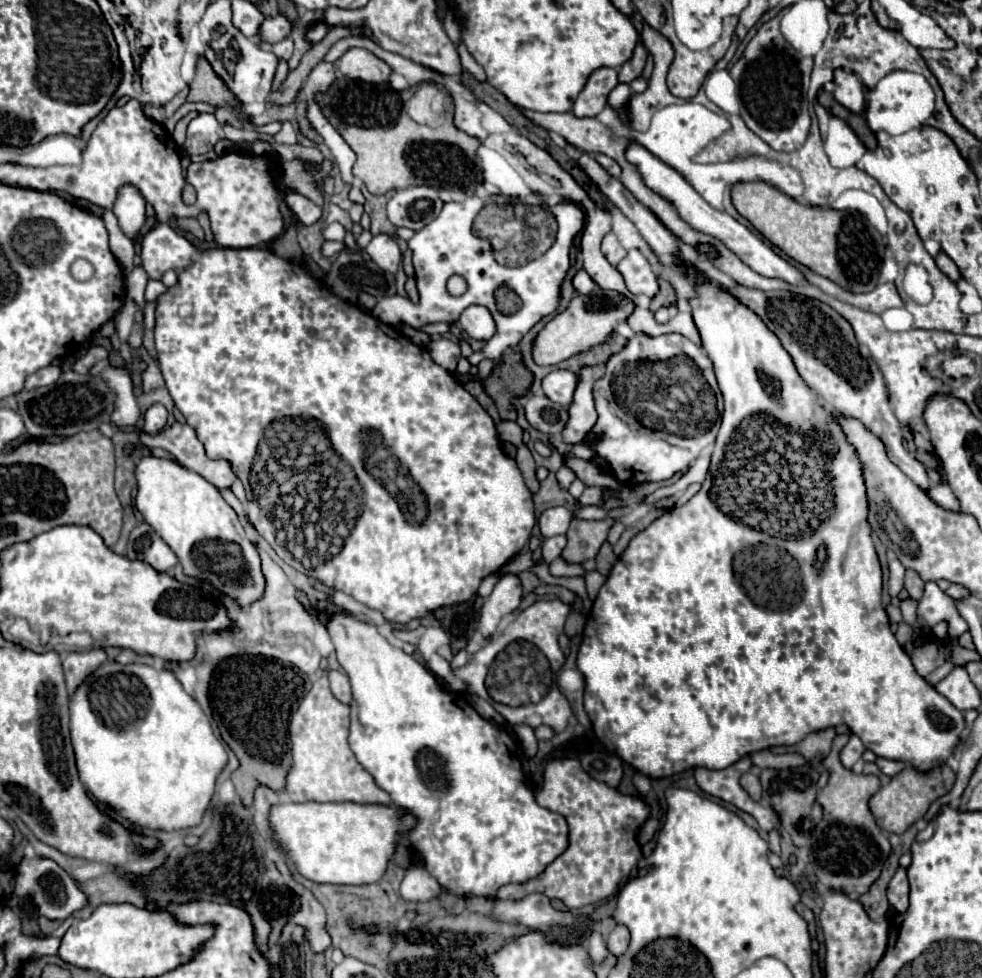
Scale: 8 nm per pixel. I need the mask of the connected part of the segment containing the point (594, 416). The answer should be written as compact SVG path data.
M584 367L580 373L580 383L574 393L574 401L568 407L570 421L562 433L564 443L568 445L586 445L590 441L590 431L598 421L598 413L594 409L594 399L592 399L592 369Z

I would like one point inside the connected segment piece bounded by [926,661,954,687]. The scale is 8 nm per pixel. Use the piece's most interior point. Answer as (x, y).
(943, 670)

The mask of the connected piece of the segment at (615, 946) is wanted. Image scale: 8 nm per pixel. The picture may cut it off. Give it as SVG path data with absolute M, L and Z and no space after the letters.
M616 925L608 937L608 949L616 957L620 957L628 949L628 943L630 943L630 931L624 925Z

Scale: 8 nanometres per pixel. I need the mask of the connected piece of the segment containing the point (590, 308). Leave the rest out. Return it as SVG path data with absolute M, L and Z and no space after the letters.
M596 287L592 293L588 295L576 295L568 309L564 309L562 313L558 313L538 335L536 345L534 345L534 361L538 365L558 365L566 359L570 359L572 355L584 353L600 343L604 343L608 337L614 335L614 329L620 323L626 323L626 319L632 315L634 311L634 303L616 293L616 291L604 291L600 287Z

